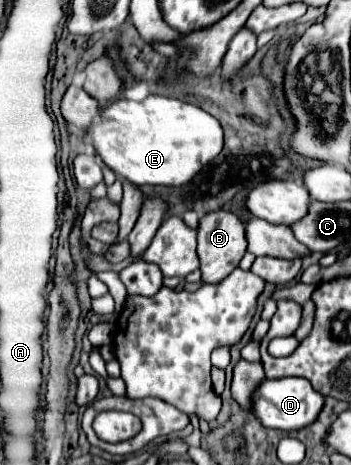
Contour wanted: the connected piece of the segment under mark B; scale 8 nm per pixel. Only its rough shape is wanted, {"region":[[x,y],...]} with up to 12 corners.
{"region":[[228,211],[200,219],[204,283],[220,283],[246,253],[244,223]]}

